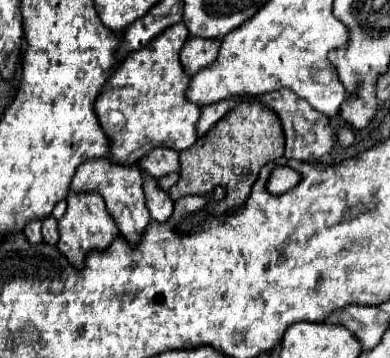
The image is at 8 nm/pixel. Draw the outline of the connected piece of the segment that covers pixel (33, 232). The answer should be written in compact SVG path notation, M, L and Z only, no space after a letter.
M28 222L28 224L26 224L24 234L26 234L26 240L30 240L30 242L34 242L34 244L42 242L42 234L40 234L40 222Z

